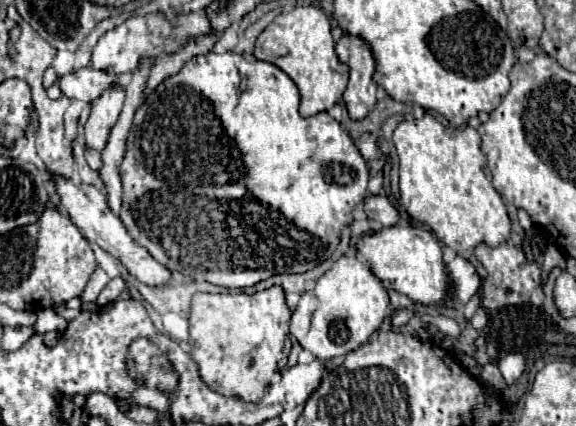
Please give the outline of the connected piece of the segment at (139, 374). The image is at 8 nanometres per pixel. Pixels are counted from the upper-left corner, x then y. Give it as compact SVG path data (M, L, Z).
M136 338L128 346L128 374L134 380L142 380L148 388L158 388L164 394L170 394L176 388L178 374L172 368L170 360L150 338Z

